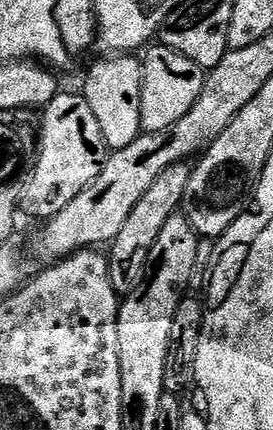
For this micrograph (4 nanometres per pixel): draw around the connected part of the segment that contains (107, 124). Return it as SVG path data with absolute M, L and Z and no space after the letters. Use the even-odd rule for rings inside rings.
M113 54L110 57L110 60L101 60L90 66L89 73L85 76L83 95L87 106L91 106L91 111L99 121L99 130L103 130L106 149L116 150L131 146L131 142L135 142L142 135L139 102L143 70L142 61L136 55Z

